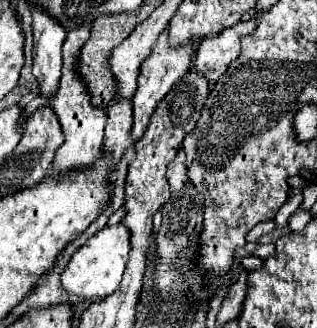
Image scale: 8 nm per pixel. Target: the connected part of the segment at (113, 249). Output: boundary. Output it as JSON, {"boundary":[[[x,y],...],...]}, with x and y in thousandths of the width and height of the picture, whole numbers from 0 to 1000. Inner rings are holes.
{"boundary":[[[382,680],[356,692],[325,692],[262,753],[249,753],[230,771],[218,808],[192,832],[192,875],[218,899],[281,918],[319,918],[375,881],[382,838],[401,808],[401,777],[407,777],[407,698],[394,698]]]}

